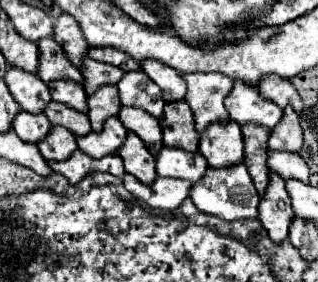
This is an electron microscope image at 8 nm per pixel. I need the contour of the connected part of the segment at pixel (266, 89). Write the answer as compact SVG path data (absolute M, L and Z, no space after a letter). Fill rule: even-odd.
M266 74L266 78L262 78L262 82L258 82L258 88L264 98L272 100L280 108L290 104L296 112L302 112L302 100L300 100L296 88L286 78L278 78L278 74Z

